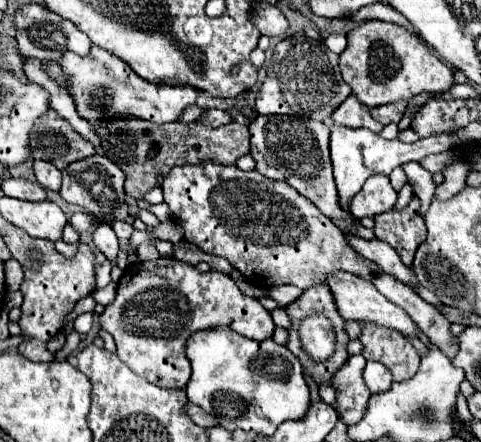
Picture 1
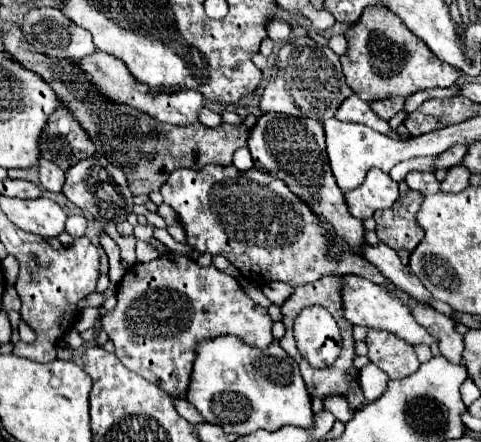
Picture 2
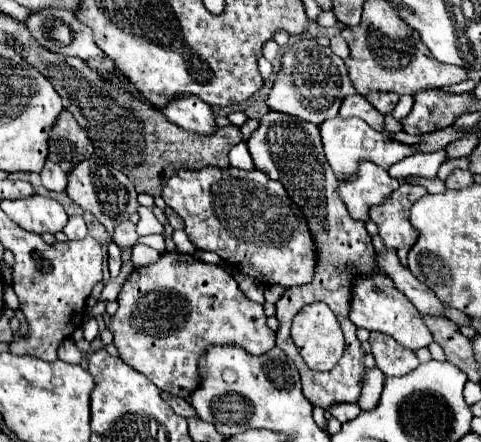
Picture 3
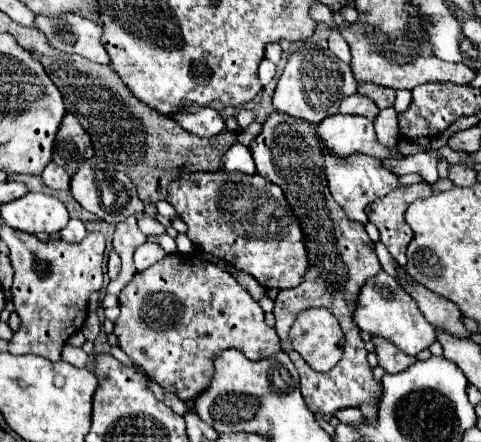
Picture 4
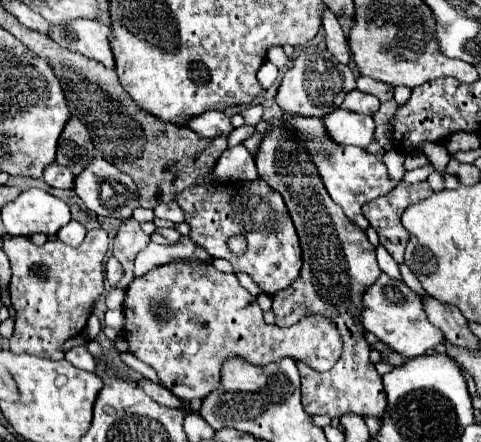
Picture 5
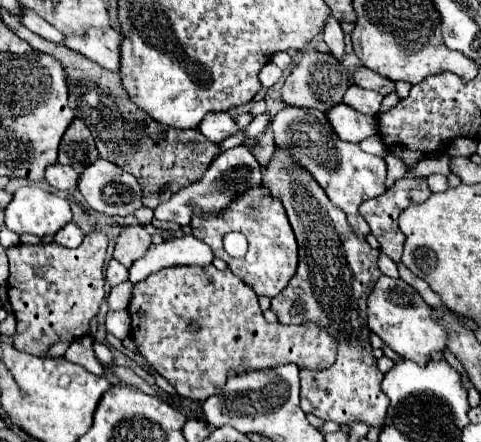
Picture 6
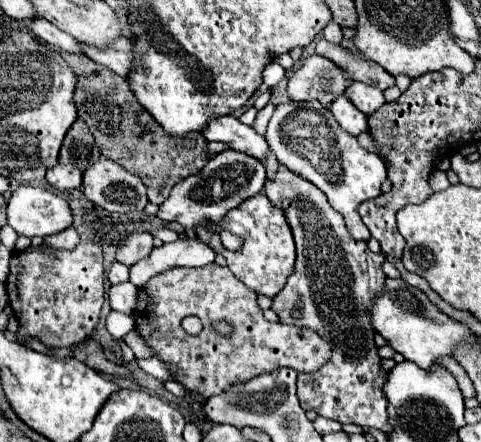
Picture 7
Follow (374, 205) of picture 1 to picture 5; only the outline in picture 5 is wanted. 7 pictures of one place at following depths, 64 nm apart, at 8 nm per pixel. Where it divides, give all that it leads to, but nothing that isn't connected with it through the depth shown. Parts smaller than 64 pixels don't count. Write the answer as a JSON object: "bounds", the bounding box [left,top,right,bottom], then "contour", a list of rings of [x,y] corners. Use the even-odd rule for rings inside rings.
{"bounds":[282,114,394,230],"contour":[[[284,114],[282,118],[282,124],[288,126],[294,136],[298,138],[298,142],[304,146],[304,150],[308,150],[308,156],[312,160],[312,164],[316,166],[330,198],[344,210],[344,214],[362,230],[368,230],[368,220],[362,216],[362,206],[378,196],[384,196],[388,194],[394,184],[390,182],[388,178],[388,172],[386,172],[386,166],[382,162],[380,156],[374,156],[374,154],[368,154],[366,150],[362,148],[356,148],[356,146],[342,146],[342,144],[336,144],[326,128],[324,128],[324,120],[322,118],[308,118],[308,116],[296,116],[296,114]]]}

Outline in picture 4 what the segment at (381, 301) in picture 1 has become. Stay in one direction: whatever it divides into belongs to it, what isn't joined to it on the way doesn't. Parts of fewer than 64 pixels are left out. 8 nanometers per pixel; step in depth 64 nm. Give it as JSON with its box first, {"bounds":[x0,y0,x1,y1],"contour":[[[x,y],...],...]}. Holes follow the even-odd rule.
{"bounds":[354,272,436,356],"contour":[[[380,272],[374,280],[368,280],[358,296],[358,308],[354,312],[354,320],[360,326],[360,330],[366,330],[374,336],[384,336],[386,340],[392,340],[396,348],[400,348],[404,354],[416,356],[418,352],[430,348],[436,342],[436,328],[424,320],[416,300],[386,272]]]}

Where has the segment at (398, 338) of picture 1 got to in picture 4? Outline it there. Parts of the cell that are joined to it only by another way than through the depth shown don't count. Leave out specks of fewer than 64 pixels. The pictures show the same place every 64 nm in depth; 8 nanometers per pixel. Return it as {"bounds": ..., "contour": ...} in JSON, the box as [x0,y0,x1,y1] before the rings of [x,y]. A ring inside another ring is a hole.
{"bounds":[374,336,416,374],"contour":[[[374,336],[374,344],[376,344],[376,354],[378,354],[380,366],[390,374],[402,372],[402,370],[406,370],[408,366],[412,366],[416,362],[416,358],[400,352],[394,344],[390,344],[388,340],[384,340],[380,336]]]}

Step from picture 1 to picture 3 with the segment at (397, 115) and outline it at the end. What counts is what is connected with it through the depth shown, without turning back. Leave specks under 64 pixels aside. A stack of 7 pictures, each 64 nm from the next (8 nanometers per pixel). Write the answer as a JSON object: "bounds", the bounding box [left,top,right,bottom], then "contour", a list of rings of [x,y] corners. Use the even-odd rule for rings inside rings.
{"bounds":[366,92,398,114],"contour":[[[368,92],[368,98],[366,98],[380,114],[386,114],[386,112],[392,112],[394,106],[398,104],[398,96],[396,92]]]}

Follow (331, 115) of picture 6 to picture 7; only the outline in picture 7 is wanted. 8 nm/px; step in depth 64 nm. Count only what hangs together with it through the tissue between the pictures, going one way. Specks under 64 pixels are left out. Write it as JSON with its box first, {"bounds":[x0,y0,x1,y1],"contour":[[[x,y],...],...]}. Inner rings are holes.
{"bounds":[330,94,368,136],"contour":[[[340,94],[332,104],[330,104],[330,110],[334,114],[334,118],[338,120],[338,124],[352,136],[358,136],[360,132],[368,130],[368,124],[366,124],[366,116],[354,106],[350,104],[350,100],[346,98],[346,94]]]}

